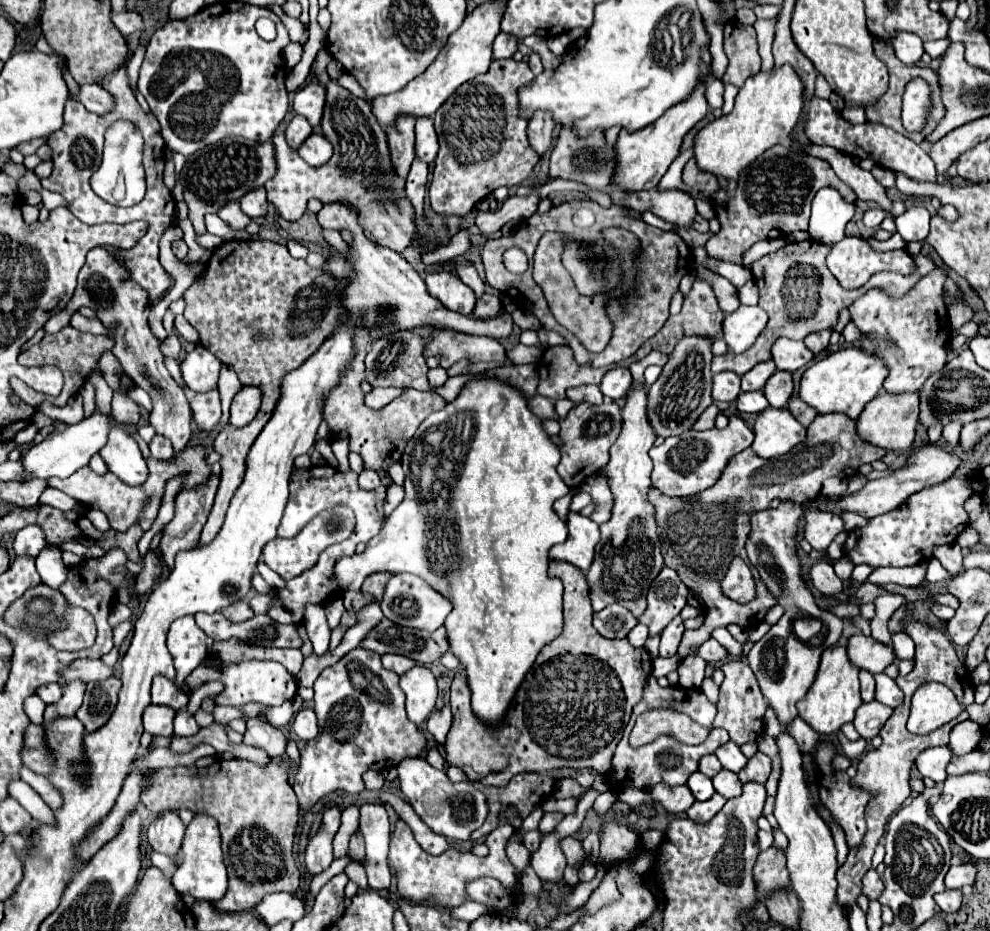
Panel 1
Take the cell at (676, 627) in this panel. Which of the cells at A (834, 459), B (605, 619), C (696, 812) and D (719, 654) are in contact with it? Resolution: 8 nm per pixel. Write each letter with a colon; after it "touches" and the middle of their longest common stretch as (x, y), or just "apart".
A: touches (680, 642)
B: apart
C: apart
D: apart

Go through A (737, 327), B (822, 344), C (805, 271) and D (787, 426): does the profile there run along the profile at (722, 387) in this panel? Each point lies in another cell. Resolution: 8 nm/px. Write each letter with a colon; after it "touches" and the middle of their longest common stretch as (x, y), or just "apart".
A: apart
B: apart
C: touches (728, 370)
D: apart

